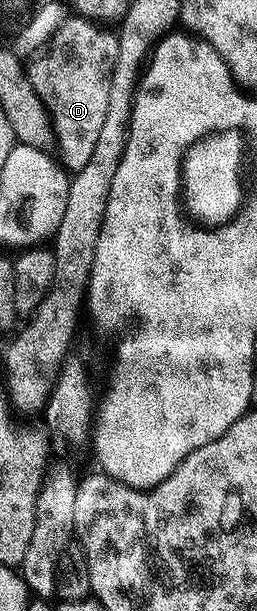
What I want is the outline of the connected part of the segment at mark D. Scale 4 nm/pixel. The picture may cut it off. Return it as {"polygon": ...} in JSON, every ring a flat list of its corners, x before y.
{"polygon":[[68,17,64,26,59,27,48,40,44,51,26,70,30,77,30,85,34,85,34,93,44,102,44,108,52,119,52,134,55,148,59,151,59,162,65,171,75,173,90,161,90,153,94,153,94,145,98,142,98,133,102,129,102,121,106,118,106,104,110,98,110,77,114,73,114,65,118,58,119,41,111,31,103,31,103,26,83,17]]}

